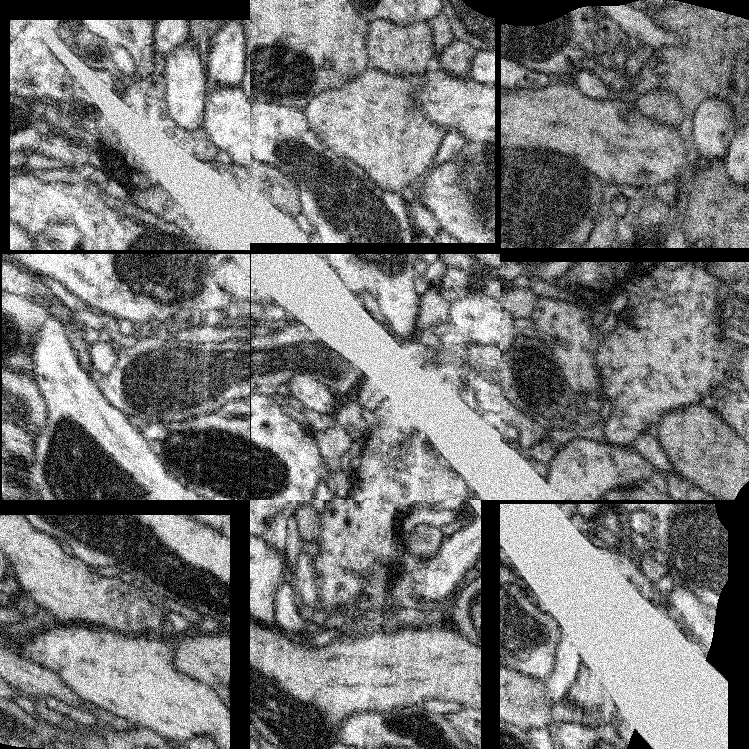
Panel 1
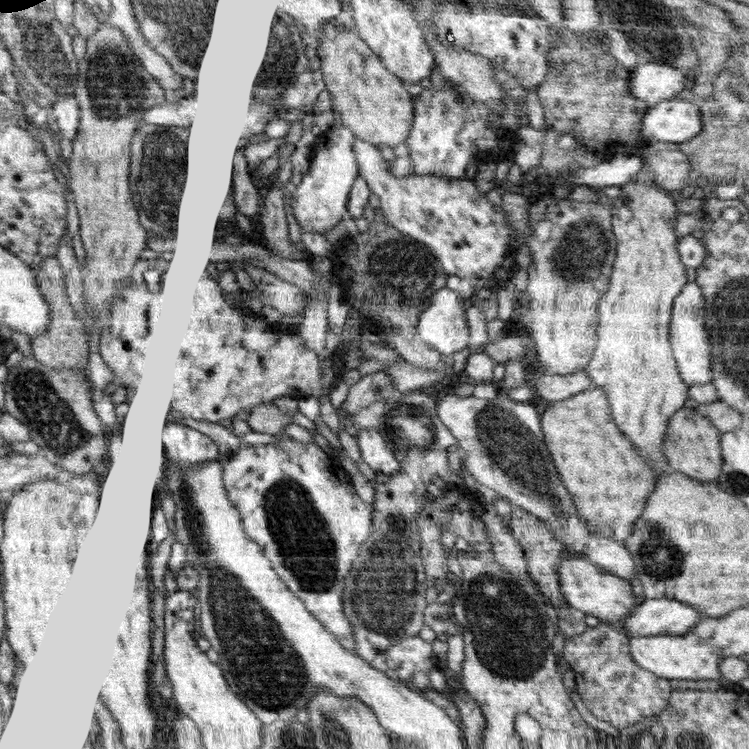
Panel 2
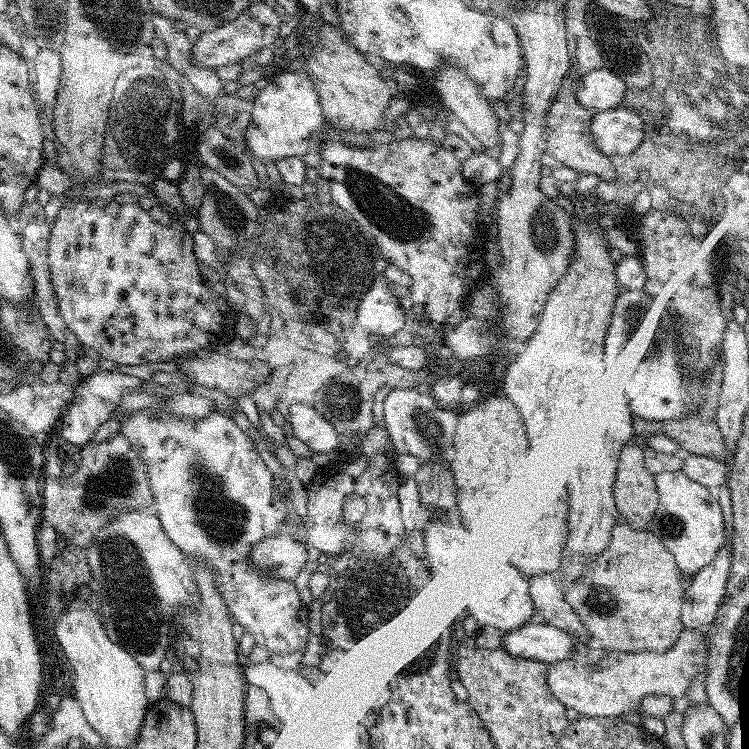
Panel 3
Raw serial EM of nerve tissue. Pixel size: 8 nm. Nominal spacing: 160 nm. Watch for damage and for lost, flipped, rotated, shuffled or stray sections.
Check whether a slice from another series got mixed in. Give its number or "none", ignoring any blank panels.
none

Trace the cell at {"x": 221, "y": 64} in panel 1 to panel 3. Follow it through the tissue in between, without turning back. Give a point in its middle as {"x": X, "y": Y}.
{"x": 541, "y": 643}

